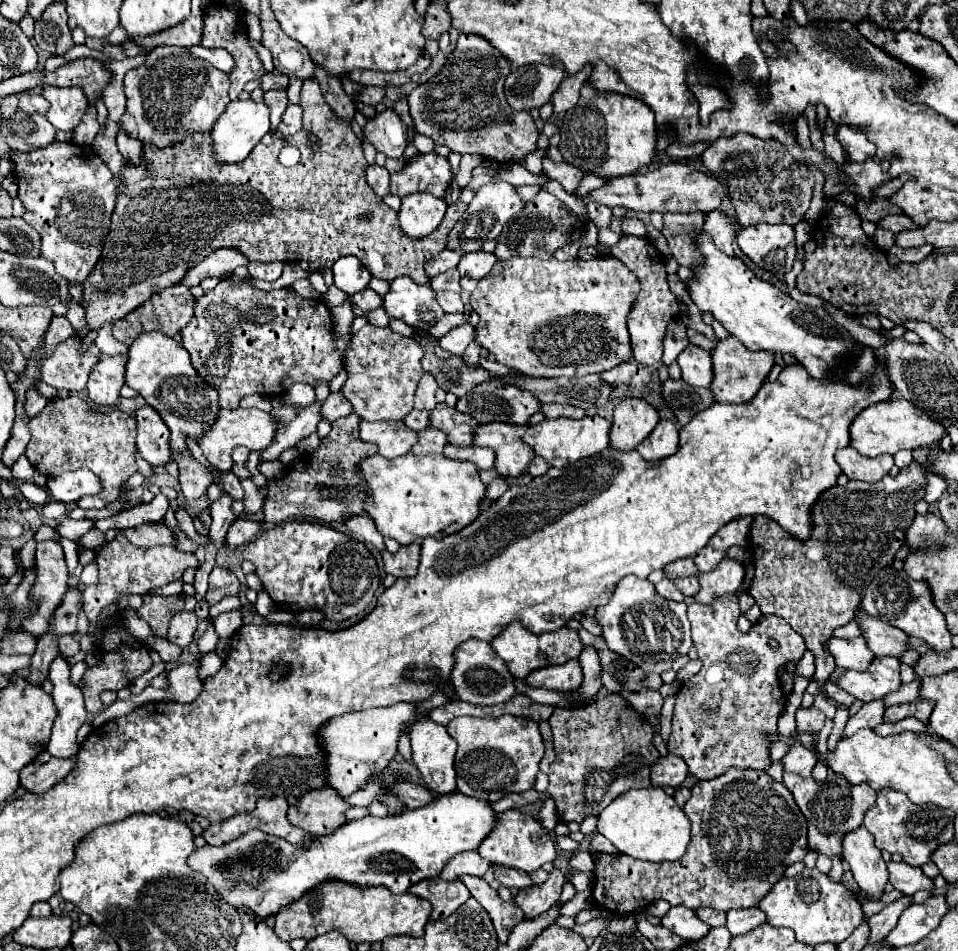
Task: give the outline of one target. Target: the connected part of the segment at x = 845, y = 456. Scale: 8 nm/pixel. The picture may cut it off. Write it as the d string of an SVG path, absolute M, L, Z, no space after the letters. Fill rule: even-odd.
M850 445L836 453L836 461L842 467L842 473L848 475L848 479L858 479L858 481L866 481L866 483L880 481L884 475L888 475L888 471L894 465L892 455L866 457L862 453L858 453L856 449L852 449Z

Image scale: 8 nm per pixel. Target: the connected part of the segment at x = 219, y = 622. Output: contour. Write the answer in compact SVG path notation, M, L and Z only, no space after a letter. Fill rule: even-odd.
M240 611L222 613L214 619L214 627L216 627L216 633L220 635L220 639L228 639L236 629L242 627L242 613Z

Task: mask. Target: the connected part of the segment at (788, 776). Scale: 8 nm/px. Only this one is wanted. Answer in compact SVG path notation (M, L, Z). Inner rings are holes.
M784 773L784 785L792 791L802 815L806 817L808 821L808 849L810 851L816 851L818 855L826 855L826 857L840 857L842 855L842 837L858 827L862 827L862 821L864 821L864 815L866 811L874 805L876 801L876 791L870 787L870 785L852 785L850 781L846 781L844 777L832 773L830 777L826 777L824 781L816 781L814 777L800 777L796 773Z

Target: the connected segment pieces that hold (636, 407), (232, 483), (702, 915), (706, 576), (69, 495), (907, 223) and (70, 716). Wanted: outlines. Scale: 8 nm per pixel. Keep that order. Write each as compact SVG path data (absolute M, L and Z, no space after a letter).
M622 399L614 409L610 445L618 451L632 451L660 421L654 407L642 399Z
M218 471L218 479L220 479L224 491L230 493L230 497L240 499L244 495L244 489L240 485L240 479L232 471Z
M698 909L696 911L696 917L702 919L710 927L722 927L726 923L726 913L714 911L714 909Z
M722 559L720 565L700 575L700 591L692 597L696 603L710 605L726 593L736 593L744 581L744 567L736 561Z
M78 469L50 477L46 483L48 493L66 505L76 503L84 495L96 495L102 491L100 479L90 469Z
M888 215L888 217L884 217L880 223L878 223L882 229L888 229L888 231L892 231L892 233L900 233L902 229L914 229L916 225L914 225L914 221L910 221L910 217L908 215Z
M62 655L52 661L48 679L54 683L52 697L58 707L58 717L54 721L52 737L46 749L52 757L70 757L78 751L76 731L86 721L84 695L78 685L72 685L70 667Z

